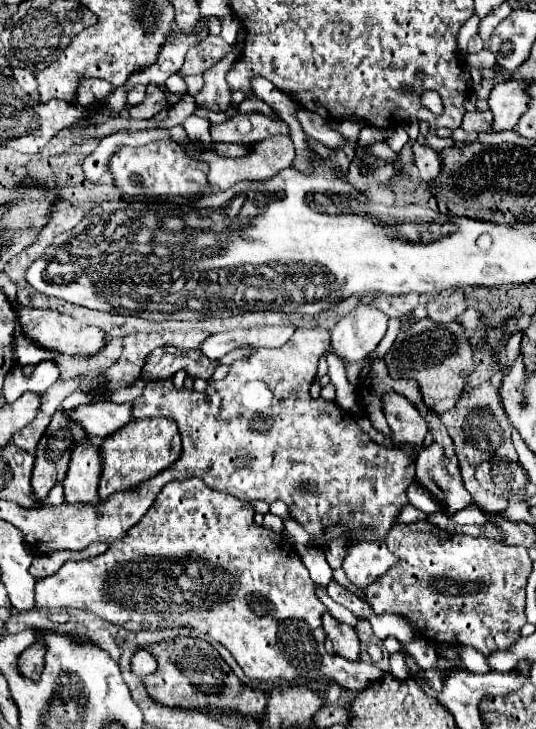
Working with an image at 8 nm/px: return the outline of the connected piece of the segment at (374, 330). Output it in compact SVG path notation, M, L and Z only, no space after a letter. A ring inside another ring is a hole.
M357 305L331 331L333 351L347 363L369 357L387 331L389 317L371 305Z

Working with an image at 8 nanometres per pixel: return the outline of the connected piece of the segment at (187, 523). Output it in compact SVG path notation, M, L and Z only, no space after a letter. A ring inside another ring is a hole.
M185 479L185 481L171 481L167 483L161 493L157 495L155 503L151 505L151 509L145 513L145 517L127 531L127 535L119 541L113 541L109 545L109 549L103 553L103 555L97 555L93 559L85 559L85 561L67 561L63 563L63 567L49 575L49 577L43 577L37 581L35 585L35 607L33 609L61 609L61 607L71 607L71 609L81 609L81 611L89 611L113 625L119 625L131 633L139 633L139 631L157 631L157 629L167 629L167 627L187 627L187 629L193 629L197 633L203 633L203 635L209 635L213 637L215 641L219 641L233 657L235 661L239 663L239 667L243 669L243 673L249 677L249 679L255 679L255 681L273 681L273 679L285 679L285 681L293 681L297 677L303 677L305 673L309 677L327 677L331 683L339 685L343 697L351 697L353 693L365 689L369 685L369 681L375 681L375 679L381 679L385 673L375 667L373 663L363 663L363 661L357 661L359 657L359 639L357 639L357 633L351 625L345 625L341 621L337 621L335 617L331 617L331 613L325 613L327 607L315 597L313 589L315 589L315 583L311 581L309 573L307 573L307 567L303 565L303 561L299 559L297 551L293 549L293 545L287 541L287 537L283 537L281 533L275 533L275 531L269 531L261 525L255 525L253 521L253 509L245 503L245 501L239 501L235 497L229 497L225 493L217 493L213 489L209 489L201 479ZM325 633L327 637L333 641L333 647L335 647L335 653L337 655L329 655L323 647L325 643Z

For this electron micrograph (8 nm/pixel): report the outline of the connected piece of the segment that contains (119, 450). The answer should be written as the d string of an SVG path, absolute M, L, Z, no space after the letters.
M133 419L101 441L99 455L103 461L99 499L107 501L109 495L117 491L131 491L139 483L173 465L181 455L181 435L171 419Z

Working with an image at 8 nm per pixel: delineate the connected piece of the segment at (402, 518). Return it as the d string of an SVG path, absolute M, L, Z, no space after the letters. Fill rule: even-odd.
M407 505L402 508L394 524L413 523L413 522L416 522L416 517L417 517L417 521L421 518L422 520L425 520L427 518L427 514L425 514L424 512L422 512L421 510L417 508L414 508L414 506L412 505Z

